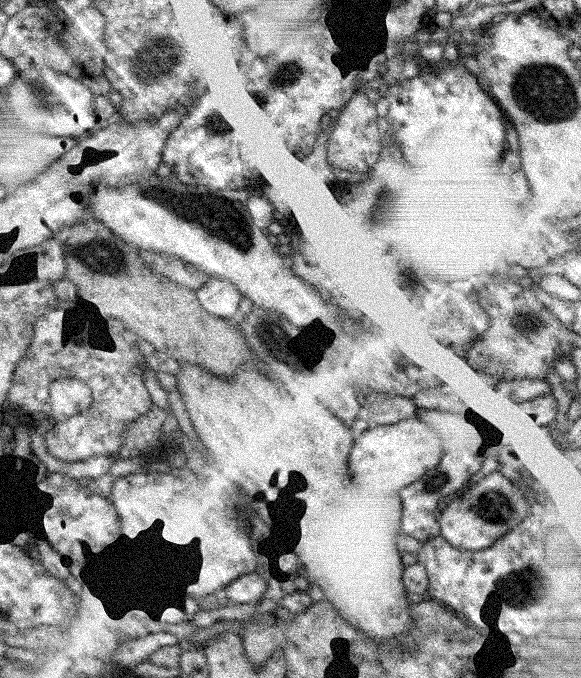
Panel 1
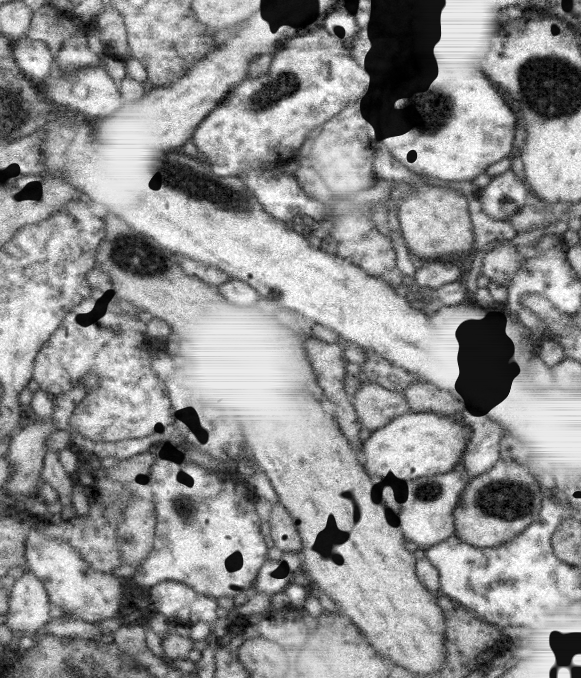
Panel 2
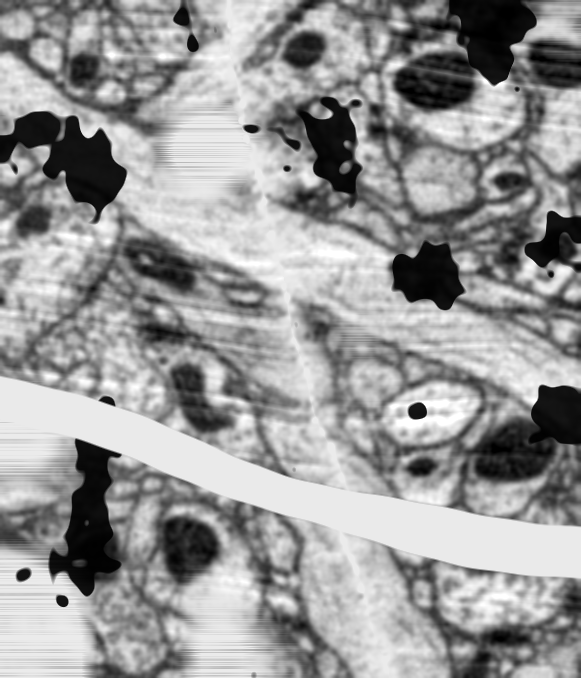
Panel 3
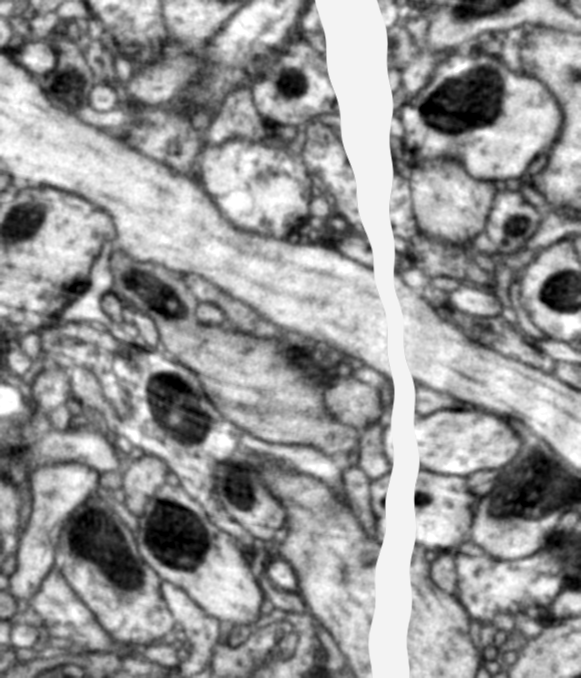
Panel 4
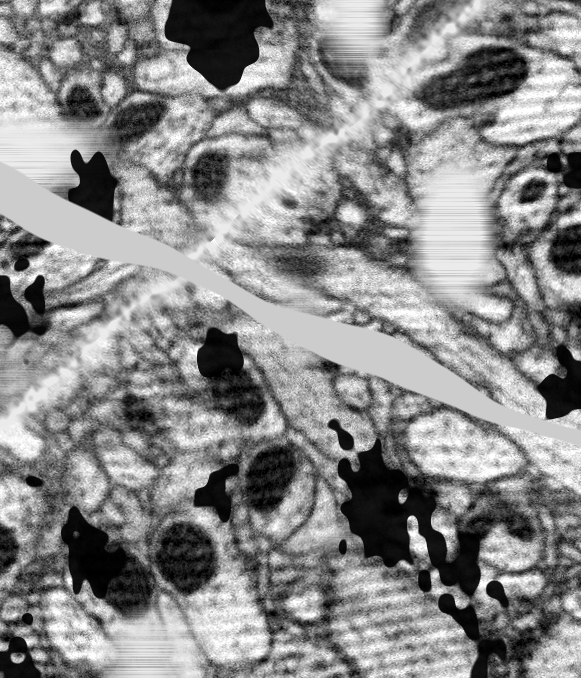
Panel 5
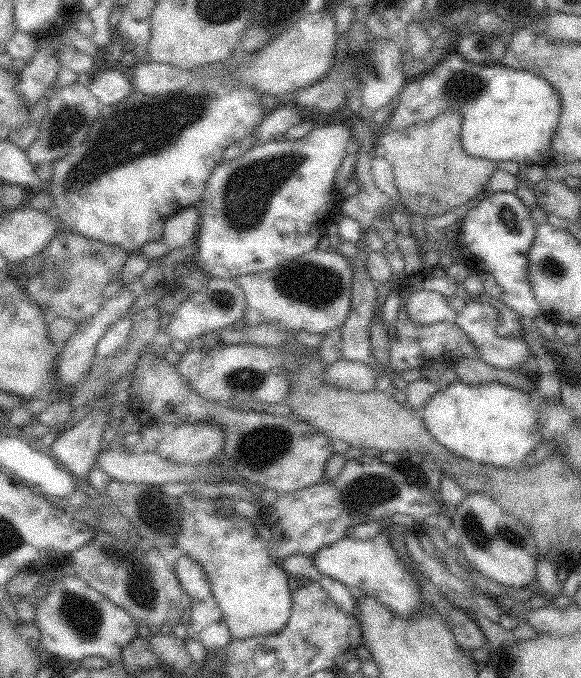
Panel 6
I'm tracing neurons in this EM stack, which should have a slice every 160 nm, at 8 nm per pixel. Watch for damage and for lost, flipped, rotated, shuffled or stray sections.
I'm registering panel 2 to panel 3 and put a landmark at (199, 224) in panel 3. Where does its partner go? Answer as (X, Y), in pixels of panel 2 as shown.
(194, 231)

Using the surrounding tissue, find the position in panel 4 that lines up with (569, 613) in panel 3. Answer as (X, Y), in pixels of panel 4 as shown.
(579, 600)

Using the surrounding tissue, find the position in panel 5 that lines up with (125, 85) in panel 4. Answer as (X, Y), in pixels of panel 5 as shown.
(131, 82)

